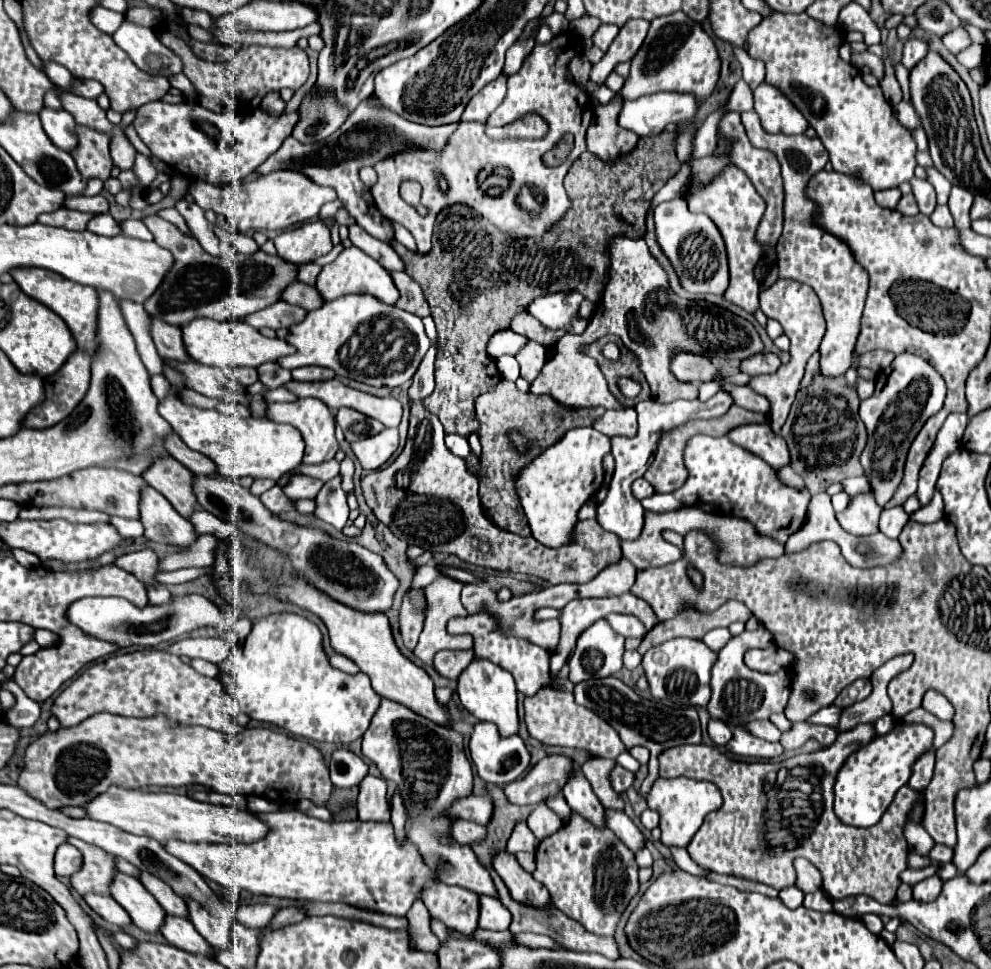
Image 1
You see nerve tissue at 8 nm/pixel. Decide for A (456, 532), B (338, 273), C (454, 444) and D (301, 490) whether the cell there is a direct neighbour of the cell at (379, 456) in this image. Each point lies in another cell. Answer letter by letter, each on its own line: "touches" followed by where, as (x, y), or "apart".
A: touches (371, 470)
B: apart
C: apart
D: apart

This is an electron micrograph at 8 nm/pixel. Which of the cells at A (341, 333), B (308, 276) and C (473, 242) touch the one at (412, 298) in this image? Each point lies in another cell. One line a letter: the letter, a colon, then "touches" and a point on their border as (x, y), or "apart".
A: touches (408, 311)
B: apart
C: touches (421, 289)

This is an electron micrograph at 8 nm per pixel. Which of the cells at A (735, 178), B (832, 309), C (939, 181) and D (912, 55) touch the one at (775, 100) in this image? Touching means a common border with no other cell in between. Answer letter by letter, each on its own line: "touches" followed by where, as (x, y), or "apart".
A: apart
B: touches (773, 133)
C: apart
D: apart

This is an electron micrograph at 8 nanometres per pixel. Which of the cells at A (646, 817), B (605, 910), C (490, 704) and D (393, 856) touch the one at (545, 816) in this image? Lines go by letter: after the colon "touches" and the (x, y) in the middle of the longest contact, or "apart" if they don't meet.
A: apart
B: touches (552, 833)
C: apart
D: apart

